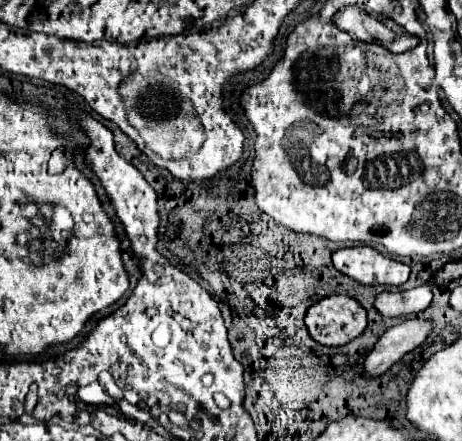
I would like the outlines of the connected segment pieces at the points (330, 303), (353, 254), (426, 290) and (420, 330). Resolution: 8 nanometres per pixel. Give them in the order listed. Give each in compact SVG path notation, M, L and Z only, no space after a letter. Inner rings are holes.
M332 294L314 302L304 322L310 336L322 346L344 346L360 336L368 324L362 304L346 294Z
M370 246L342 248L332 254L336 270L362 284L400 286L410 276L410 266L392 260Z
M418 286L404 292L382 292L376 298L376 310L382 316L396 318L396 316L412 316L420 310L426 310L432 302L430 286Z
M408 318L392 326L380 336L374 350L368 354L364 362L364 372L372 378L380 376L390 366L394 366L404 354L420 348L432 330L434 322L424 318Z

